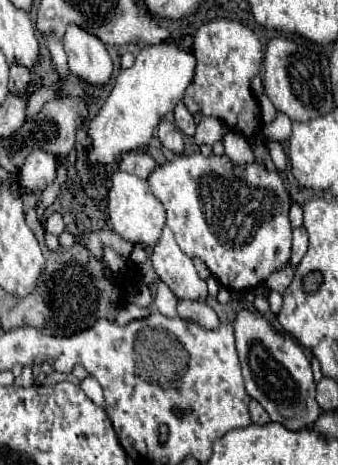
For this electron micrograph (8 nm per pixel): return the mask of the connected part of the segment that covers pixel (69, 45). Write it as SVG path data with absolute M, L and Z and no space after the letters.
M69 26L63 46L69 58L71 74L93 86L103 86L109 82L113 72L113 60L105 44L99 42L99 38L87 34L79 26Z

